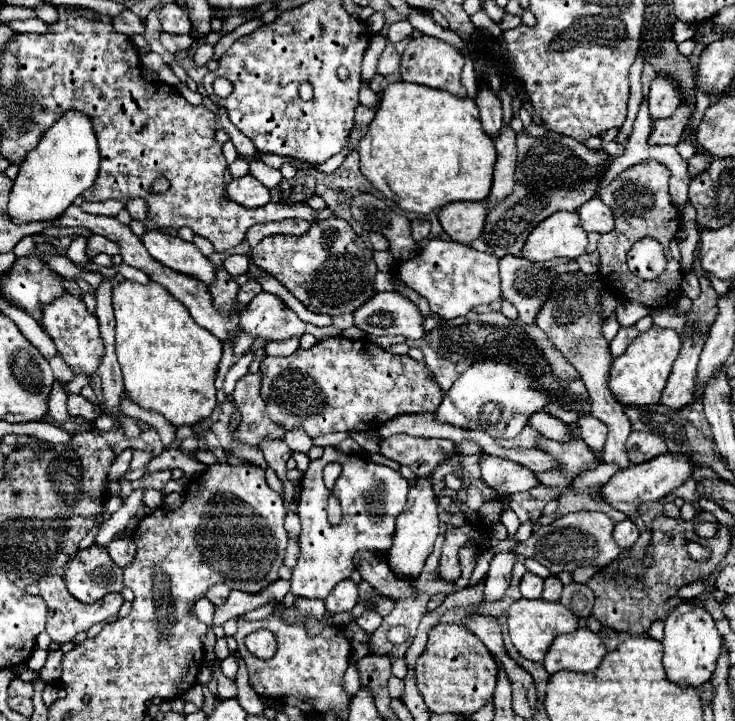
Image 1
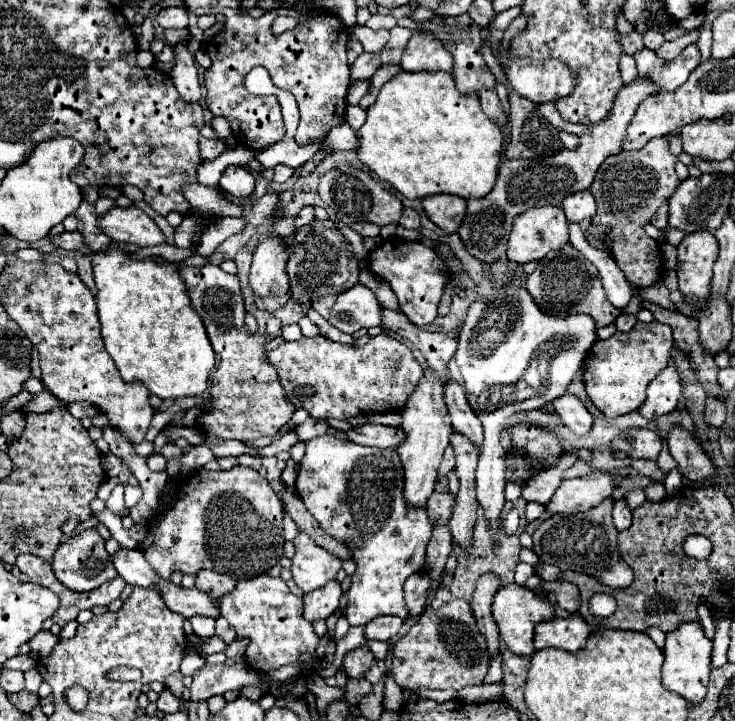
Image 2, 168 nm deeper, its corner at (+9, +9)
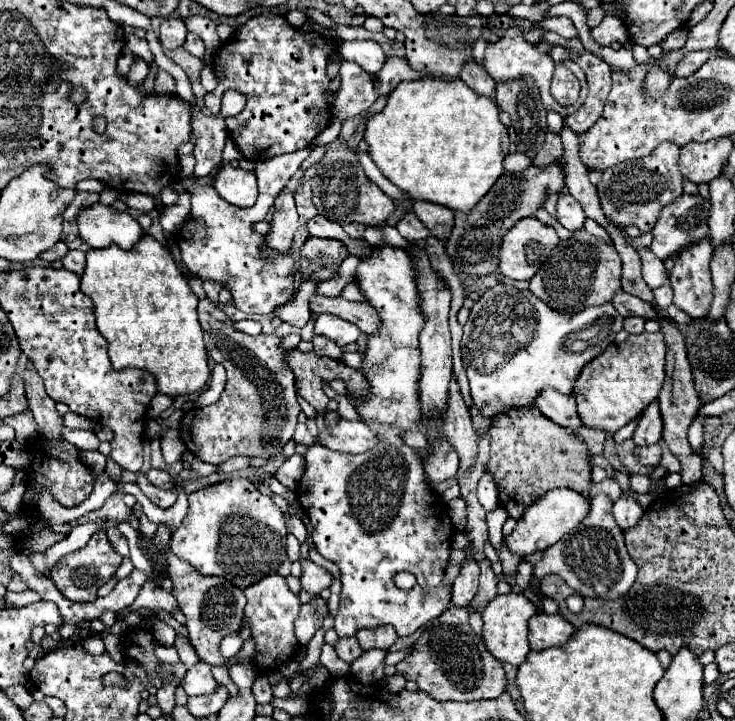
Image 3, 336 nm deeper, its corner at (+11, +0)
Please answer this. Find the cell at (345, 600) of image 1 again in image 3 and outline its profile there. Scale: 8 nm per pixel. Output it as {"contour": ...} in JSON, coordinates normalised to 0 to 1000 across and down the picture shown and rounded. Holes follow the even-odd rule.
{"contour":[[[426,829],[420,838],[412,838],[407,854],[401,857],[401,882],[410,896],[426,885],[429,874],[437,868],[439,857],[445,854],[445,835],[439,829]]]}

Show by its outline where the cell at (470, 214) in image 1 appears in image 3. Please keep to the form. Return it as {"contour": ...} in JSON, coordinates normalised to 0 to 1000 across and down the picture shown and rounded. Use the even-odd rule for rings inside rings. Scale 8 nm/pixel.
{"contour":[[[565,277],[562,280],[562,294],[565,300],[584,316],[584,322],[597,330],[597,333],[608,333],[611,322],[616,316],[616,291],[589,283],[589,280],[573,280]]]}

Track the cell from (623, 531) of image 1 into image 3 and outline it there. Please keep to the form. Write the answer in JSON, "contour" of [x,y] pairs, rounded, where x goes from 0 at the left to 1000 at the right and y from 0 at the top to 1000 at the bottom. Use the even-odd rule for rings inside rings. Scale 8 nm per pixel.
{"contour":[[[845,685],[842,693],[837,693],[837,699],[834,699],[834,716],[837,716],[845,735],[864,730],[872,721],[875,710],[878,707],[869,702],[869,696],[853,685]]]}

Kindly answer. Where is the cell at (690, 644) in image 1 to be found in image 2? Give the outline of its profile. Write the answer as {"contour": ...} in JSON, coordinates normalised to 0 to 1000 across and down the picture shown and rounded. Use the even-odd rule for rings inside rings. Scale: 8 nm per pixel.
{"contour":[[[951,861],[927,864],[921,872],[907,878],[902,908],[902,953],[929,964],[937,975],[954,975],[962,961],[965,933],[967,933],[967,886],[959,883],[959,875]]]}

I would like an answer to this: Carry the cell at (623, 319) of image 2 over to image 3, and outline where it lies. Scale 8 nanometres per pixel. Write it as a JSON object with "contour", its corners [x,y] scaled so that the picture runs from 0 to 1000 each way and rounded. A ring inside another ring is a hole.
{"contour":[[[856,438],[850,441],[850,458],[856,463],[872,463],[875,460],[875,452],[878,452],[878,441],[869,441],[869,438]]]}

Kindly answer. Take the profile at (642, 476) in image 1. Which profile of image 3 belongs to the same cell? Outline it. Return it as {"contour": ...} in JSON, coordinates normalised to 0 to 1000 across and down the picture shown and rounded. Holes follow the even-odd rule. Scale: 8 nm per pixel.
{"contour":[[[771,677],[747,680],[744,685],[731,691],[720,705],[714,705],[698,738],[687,746],[687,755],[698,768],[709,774],[717,774],[725,766],[739,766],[741,760],[752,757],[758,749],[763,749],[777,732],[782,732],[788,721],[799,716],[799,710],[801,710],[801,693],[790,691],[790,685]]]}

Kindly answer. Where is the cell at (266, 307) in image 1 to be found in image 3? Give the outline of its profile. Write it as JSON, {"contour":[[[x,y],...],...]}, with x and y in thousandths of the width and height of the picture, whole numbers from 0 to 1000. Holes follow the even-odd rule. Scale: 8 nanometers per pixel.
{"contour":[[[388,261],[374,275],[374,297],[369,308],[369,325],[363,325],[363,344],[374,350],[393,350],[404,313],[407,300],[401,291],[401,277],[399,269]]]}

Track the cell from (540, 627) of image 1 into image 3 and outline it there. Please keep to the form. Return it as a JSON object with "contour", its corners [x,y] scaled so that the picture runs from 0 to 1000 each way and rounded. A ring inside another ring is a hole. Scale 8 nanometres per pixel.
{"contour":[[[693,821],[687,827],[673,827],[660,840],[660,846],[657,846],[657,888],[660,888],[660,896],[671,913],[676,913],[679,918],[693,918],[698,924],[706,924],[714,918],[714,913],[720,907],[717,860],[725,852],[731,852],[728,838],[703,821]]]}

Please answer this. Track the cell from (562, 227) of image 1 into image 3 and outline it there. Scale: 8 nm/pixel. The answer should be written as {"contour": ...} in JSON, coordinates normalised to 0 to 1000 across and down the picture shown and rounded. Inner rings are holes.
{"contour":[[[731,302],[706,305],[687,327],[679,347],[679,377],[698,388],[722,388],[739,358],[758,341],[761,327]]]}

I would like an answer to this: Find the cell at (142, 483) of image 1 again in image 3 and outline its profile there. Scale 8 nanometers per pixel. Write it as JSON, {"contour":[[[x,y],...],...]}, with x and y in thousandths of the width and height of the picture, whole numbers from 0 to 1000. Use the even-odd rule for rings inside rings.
{"contour":[[[205,649],[205,652],[200,655],[200,663],[203,663],[203,669],[211,671],[214,677],[235,680],[235,666],[233,666],[233,660],[230,660],[224,652],[211,652],[211,649]]]}

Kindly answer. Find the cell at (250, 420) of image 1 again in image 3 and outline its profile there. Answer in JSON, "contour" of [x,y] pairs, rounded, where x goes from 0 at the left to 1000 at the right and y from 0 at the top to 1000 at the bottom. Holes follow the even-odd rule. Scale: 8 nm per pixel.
{"contour":[[[271,416],[271,447],[279,460],[279,480],[287,497],[295,505],[303,505],[309,513],[309,533],[301,546],[301,552],[293,560],[284,560],[279,566],[263,566],[257,569],[246,583],[246,610],[252,621],[282,644],[301,644],[314,632],[352,632],[366,635],[374,632],[380,621],[385,621],[401,599],[404,591],[404,574],[410,571],[401,544],[401,519],[390,505],[390,488],[382,485],[382,469],[374,463],[352,463],[336,466],[317,455],[317,444],[306,433],[301,433],[287,416]]]}

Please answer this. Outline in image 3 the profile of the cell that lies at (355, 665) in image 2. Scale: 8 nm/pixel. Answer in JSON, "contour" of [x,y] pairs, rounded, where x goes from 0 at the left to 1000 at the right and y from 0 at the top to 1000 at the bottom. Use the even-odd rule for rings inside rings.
{"contour":[[[475,882],[475,885],[461,885],[456,890],[456,902],[459,902],[459,910],[464,915],[469,915],[472,921],[478,921],[480,915],[486,915],[486,910],[491,910],[491,896],[486,893],[486,885],[483,882]]]}

